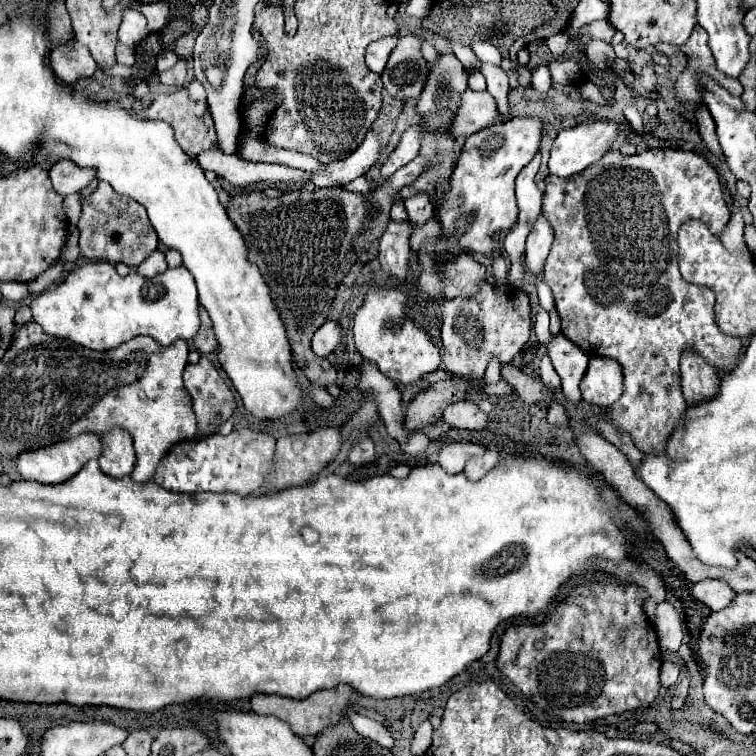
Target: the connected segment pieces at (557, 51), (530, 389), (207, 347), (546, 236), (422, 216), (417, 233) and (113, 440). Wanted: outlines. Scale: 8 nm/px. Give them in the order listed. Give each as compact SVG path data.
M560 32L558 35L552 35L550 39L546 39L546 45L550 49L550 53L554 57L562 57L564 51L566 51L568 44L568 34L566 32Z
M502 365L500 369L502 373L502 379L506 383L510 383L516 393L520 395L520 399L524 399L526 403L546 403L550 405L554 395L548 391L548 387L540 381L540 377L534 377L534 375L526 375L522 369L514 367L514 365Z
M200 307L200 321L202 321L202 325L200 325L198 335L194 337L194 345L200 353L214 353L216 351L216 337L214 337L214 329L212 329L208 311L204 307Z
M540 215L526 239L526 253L524 253L526 269L532 271L534 275L538 275L544 269L544 261L548 257L552 239L554 239L552 225L548 225L548 219Z
M424 193L406 199L404 207L408 211L408 221L410 223L424 223L430 217L434 217L434 205L430 203L428 195L424 195Z
M432 219L432 221L424 223L424 225L412 225L412 237L410 237L412 249L418 253L422 241L432 239L432 237L436 237L438 233L440 233L440 223L438 223L436 219Z
M116 427L108 433L102 433L100 443L102 443L102 455L98 457L100 469L110 477L130 475L136 463L130 433Z

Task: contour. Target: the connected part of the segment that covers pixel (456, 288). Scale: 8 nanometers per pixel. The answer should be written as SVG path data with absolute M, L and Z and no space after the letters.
M460 255L452 263L444 265L446 299L474 297L484 281L486 281L486 267L476 263L472 255Z

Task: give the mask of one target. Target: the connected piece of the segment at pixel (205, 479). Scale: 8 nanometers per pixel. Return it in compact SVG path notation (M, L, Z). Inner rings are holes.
M240 429L230 435L210 435L200 439L196 445L176 445L170 449L166 459L156 471L154 481L178 493L224 492L230 491L238 495L250 495L264 485L268 475L274 469L274 435L256 429Z

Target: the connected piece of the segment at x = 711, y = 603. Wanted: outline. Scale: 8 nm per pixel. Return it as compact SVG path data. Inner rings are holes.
M708 579L692 585L692 597L710 607L712 611L724 609L734 599L734 595L736 593L728 587L728 583L718 579Z

